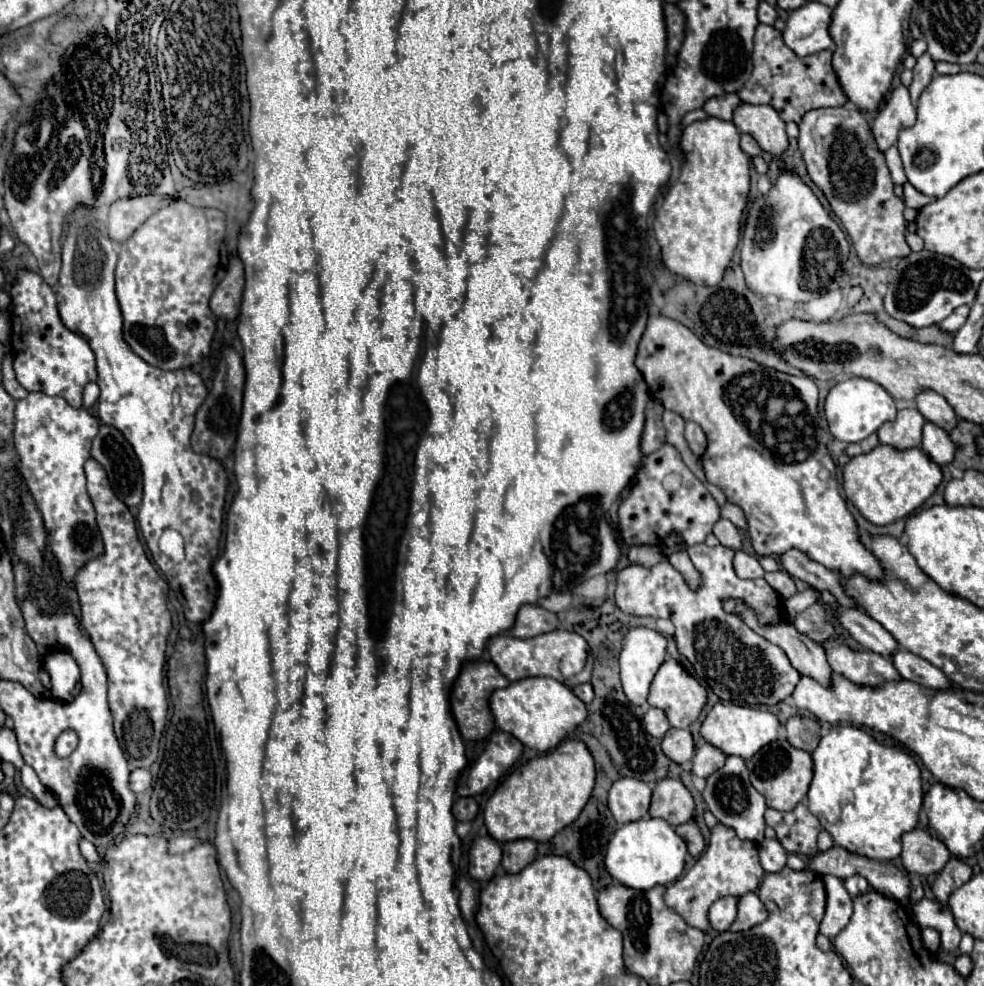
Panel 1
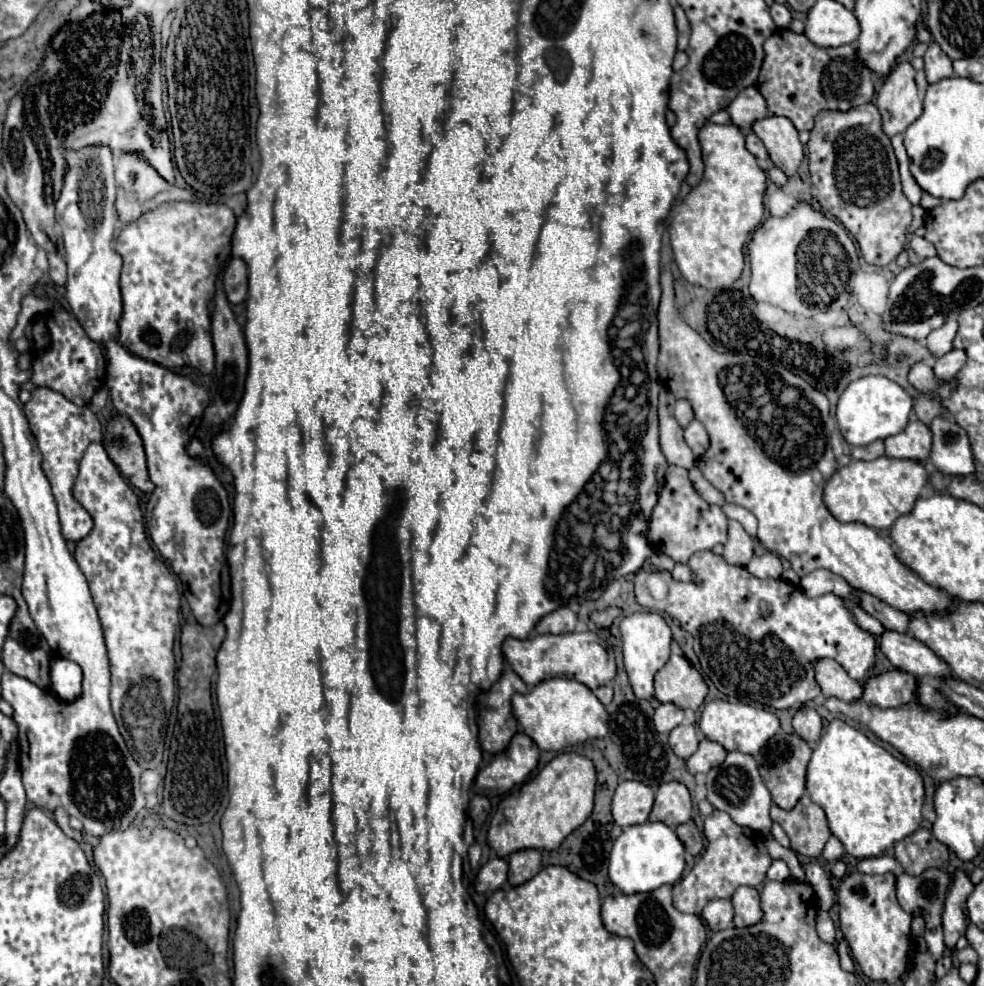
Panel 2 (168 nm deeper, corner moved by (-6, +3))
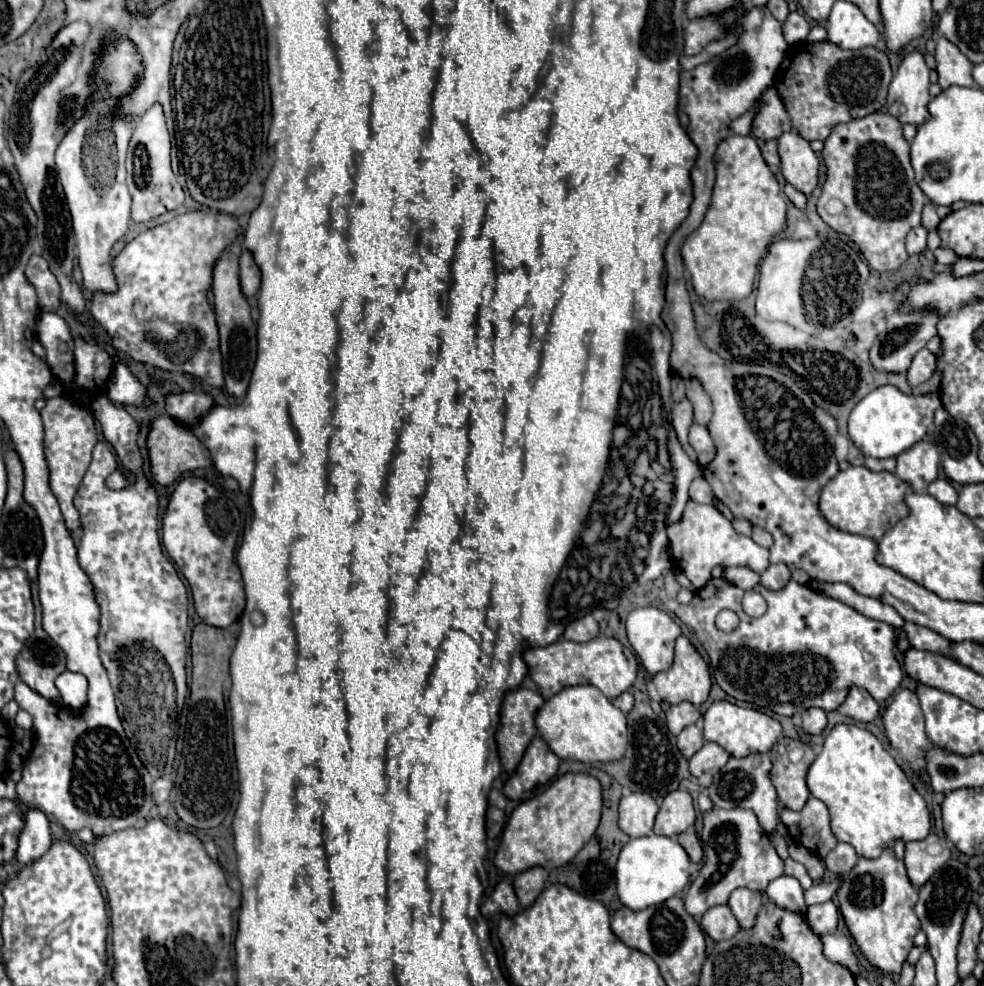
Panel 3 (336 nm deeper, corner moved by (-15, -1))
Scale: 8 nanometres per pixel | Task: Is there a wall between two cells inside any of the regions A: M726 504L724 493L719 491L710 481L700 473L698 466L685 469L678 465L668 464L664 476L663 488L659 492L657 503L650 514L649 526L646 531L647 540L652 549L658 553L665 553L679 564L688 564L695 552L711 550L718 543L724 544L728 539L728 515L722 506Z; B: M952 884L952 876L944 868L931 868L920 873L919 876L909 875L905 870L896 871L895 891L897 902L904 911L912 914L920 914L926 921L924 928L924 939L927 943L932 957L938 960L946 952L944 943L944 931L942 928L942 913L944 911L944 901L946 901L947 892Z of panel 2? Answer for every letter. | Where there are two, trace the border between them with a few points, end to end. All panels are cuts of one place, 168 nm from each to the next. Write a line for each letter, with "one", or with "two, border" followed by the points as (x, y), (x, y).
A: two, border (688, 469), (688, 477), (695, 490), (708, 502), (718, 504), (721, 507)
B: one

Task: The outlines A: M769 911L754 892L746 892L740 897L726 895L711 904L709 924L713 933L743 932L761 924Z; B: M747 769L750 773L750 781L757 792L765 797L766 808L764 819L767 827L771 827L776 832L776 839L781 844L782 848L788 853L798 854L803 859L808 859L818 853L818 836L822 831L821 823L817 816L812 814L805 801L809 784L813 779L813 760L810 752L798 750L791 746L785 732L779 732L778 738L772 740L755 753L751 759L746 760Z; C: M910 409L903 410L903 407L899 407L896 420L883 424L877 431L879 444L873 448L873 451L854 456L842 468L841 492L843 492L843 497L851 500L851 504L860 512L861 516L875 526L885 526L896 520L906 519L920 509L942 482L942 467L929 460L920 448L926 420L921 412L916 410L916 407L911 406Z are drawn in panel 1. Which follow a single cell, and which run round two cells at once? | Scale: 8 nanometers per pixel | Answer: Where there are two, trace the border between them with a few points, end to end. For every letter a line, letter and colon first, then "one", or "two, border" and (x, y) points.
A: two, border (738, 897), (736, 900), (736, 916), (729, 927), (730, 930)
B: two, border (804, 800), (797, 803), (789, 811), (768, 807)
C: two, border (879, 443), (892, 446), (897, 450), (919, 447)

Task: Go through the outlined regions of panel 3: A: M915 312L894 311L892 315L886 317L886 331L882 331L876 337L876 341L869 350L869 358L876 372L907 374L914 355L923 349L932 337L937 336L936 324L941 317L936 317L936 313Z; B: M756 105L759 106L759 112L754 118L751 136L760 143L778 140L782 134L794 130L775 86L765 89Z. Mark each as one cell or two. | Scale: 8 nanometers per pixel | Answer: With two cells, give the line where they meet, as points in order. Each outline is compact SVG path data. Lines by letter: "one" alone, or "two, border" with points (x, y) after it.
A: one
B: one

